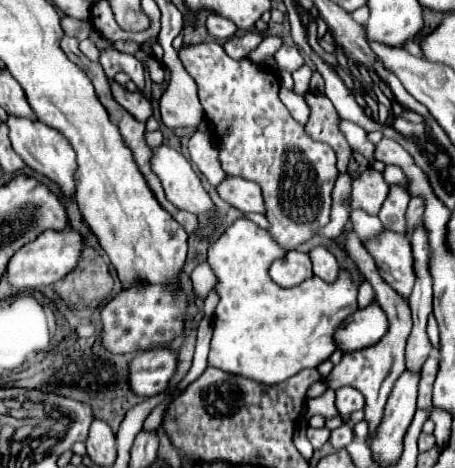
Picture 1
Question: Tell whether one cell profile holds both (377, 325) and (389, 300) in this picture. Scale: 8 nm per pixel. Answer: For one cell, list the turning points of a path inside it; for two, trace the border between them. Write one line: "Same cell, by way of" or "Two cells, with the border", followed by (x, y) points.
Two cells, with the border (349, 353), (375, 345), (387, 333), (389, 328), (387, 315), (385, 315), (385, 311), (383, 311), (383, 308), (376, 300)

